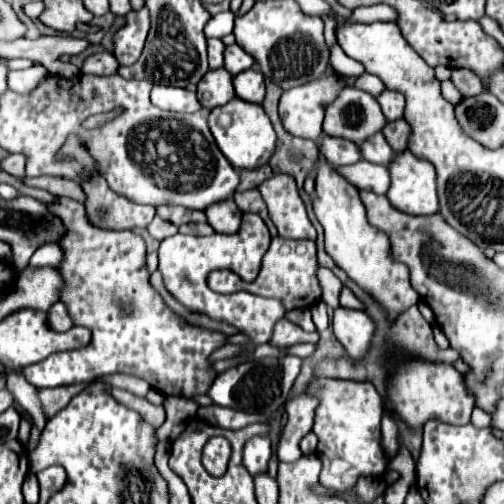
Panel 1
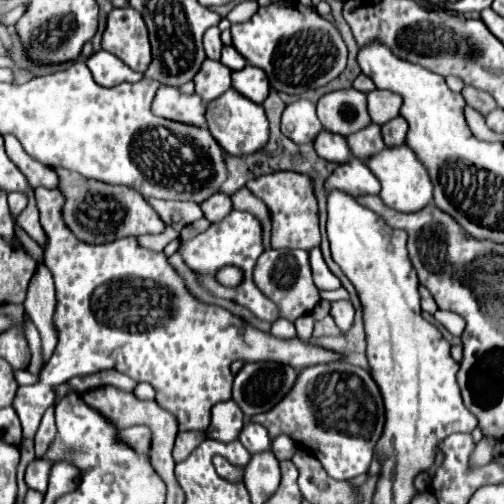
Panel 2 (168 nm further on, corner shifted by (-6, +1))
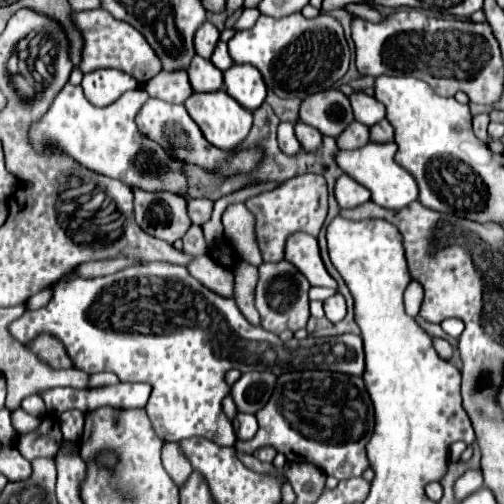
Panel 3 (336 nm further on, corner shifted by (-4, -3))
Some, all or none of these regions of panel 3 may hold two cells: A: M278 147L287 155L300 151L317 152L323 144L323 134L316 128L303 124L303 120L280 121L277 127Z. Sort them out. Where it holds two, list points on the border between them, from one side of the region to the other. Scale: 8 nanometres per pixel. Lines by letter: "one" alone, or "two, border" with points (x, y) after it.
A: two, border (302, 123), (300, 122), (296, 126), (296, 136), (302, 150)

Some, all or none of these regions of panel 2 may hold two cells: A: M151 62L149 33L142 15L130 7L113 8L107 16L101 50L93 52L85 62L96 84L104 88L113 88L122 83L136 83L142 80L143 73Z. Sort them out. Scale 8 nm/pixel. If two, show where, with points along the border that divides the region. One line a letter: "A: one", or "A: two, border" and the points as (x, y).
A: two, border (101, 50), (109, 51), (119, 57), (130, 68), (142, 73)

